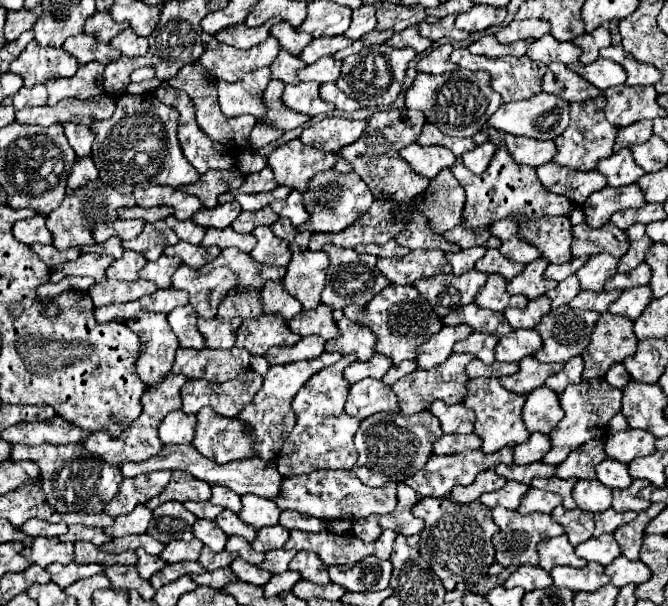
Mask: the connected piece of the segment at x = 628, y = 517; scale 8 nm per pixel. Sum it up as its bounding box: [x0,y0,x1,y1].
[594,510,638,536]

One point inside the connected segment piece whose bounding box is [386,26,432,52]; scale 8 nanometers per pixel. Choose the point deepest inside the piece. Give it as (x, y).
(409, 38)

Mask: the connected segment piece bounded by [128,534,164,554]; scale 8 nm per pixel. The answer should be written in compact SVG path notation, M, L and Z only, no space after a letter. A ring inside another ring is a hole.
M140 534L140 536L128 536L130 540L132 538L136 538L136 544L138 546L142 546L146 552L150 552L150 554L160 554L162 552L162 548L164 548L164 544L162 542L158 542L158 540L154 540L150 534Z

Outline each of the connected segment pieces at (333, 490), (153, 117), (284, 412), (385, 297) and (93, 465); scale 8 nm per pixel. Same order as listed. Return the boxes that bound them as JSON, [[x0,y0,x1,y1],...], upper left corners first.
[[272,470,396,520],[90,94,200,194],[238,352,342,460],[344,284,444,364],[10,444,122,512]]

